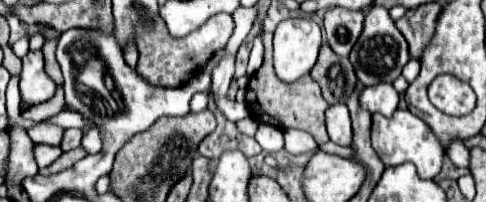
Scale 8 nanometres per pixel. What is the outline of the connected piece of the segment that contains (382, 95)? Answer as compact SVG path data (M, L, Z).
M380 82L378 86L368 86L368 88L364 88L364 90L360 92L358 100L360 100L360 106L362 106L364 110L368 108L370 114L380 112L380 114L384 114L384 116L390 116L390 114L398 108L400 96L398 96L398 92L394 90L392 84Z

